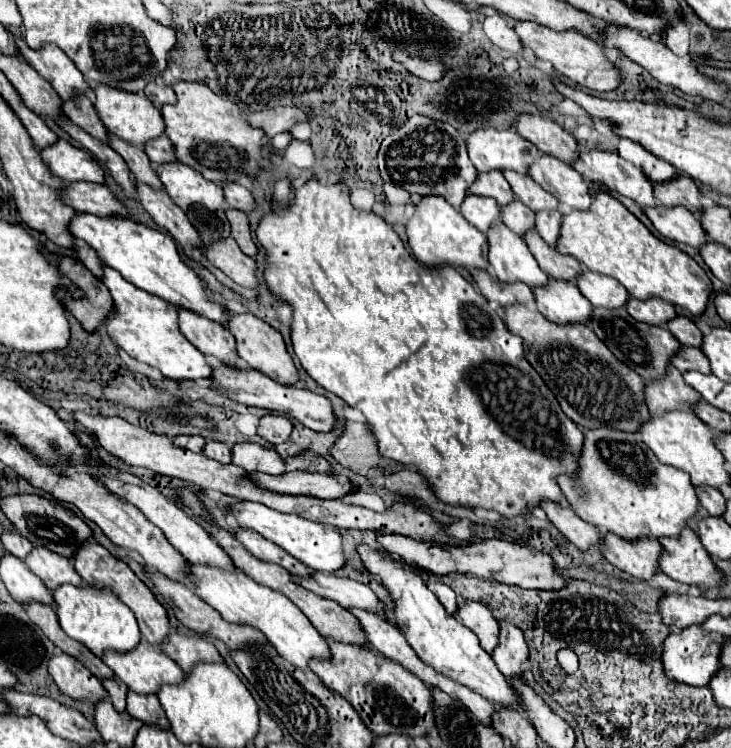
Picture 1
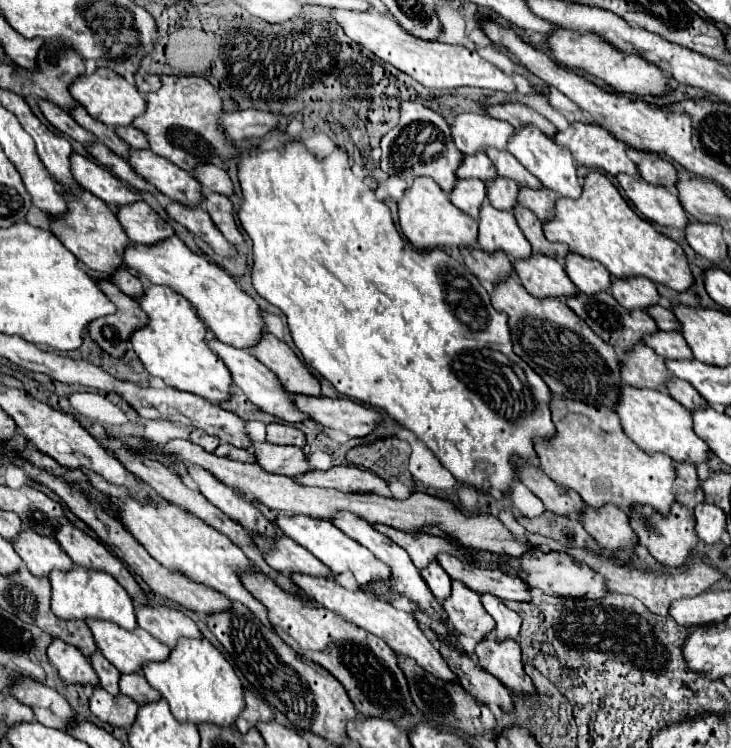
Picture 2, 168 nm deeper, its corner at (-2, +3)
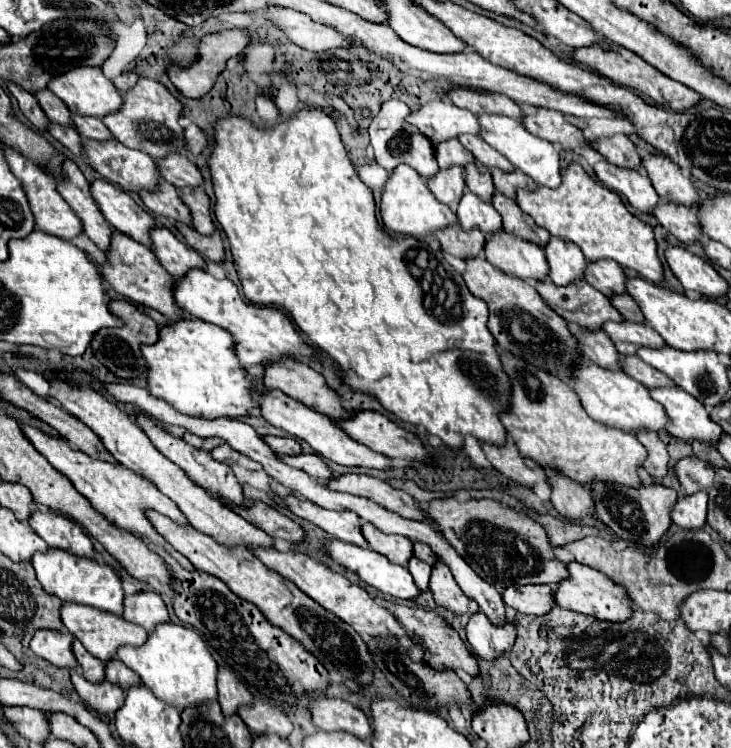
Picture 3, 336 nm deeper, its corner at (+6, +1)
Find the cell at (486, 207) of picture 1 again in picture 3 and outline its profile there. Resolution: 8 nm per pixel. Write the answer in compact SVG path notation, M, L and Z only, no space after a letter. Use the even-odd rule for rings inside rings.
M453 166L451 170L439 170L435 178L427 180L427 186L439 202L447 206L457 204L465 192L463 170L459 170L459 166Z

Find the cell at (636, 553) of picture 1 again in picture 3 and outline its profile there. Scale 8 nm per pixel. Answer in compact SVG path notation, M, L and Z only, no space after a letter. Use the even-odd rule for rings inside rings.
M551 472L549 476L549 484L553 490L551 502L561 516L569 520L583 520L587 516L595 516L595 504L587 488L575 486L575 482L567 482L555 472Z

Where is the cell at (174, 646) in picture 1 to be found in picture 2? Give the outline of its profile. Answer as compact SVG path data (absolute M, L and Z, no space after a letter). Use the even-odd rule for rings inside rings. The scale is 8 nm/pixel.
M149 602L137 606L135 614L137 614L137 624L149 634L153 634L157 640L167 644L169 648L173 648L181 636L201 638L197 624L173 606Z

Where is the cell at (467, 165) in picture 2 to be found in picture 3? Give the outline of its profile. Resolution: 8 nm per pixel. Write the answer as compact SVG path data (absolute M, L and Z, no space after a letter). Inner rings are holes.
M451 140L451 142L443 142L443 144L437 144L435 146L435 158L439 162L439 168L445 170L445 168L451 168L451 166L469 166L475 160L475 156L461 146L459 140Z

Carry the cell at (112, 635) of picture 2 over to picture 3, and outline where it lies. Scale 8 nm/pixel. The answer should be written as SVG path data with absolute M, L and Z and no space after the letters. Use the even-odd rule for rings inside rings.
M61 606L61 618L65 628L99 660L109 662L115 658L117 650L121 646L143 646L147 642L149 634L135 624L129 624L121 616L115 614L103 614L101 610L91 610L91 606Z

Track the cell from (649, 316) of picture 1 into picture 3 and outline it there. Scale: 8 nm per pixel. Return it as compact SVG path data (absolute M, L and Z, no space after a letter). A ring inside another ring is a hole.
M589 262L587 282L593 288L597 288L599 292L603 292L607 298L613 298L613 296L627 292L625 290L627 276L625 276L623 268L615 262Z

